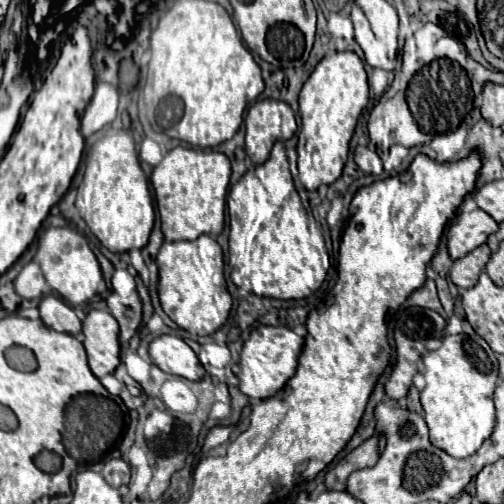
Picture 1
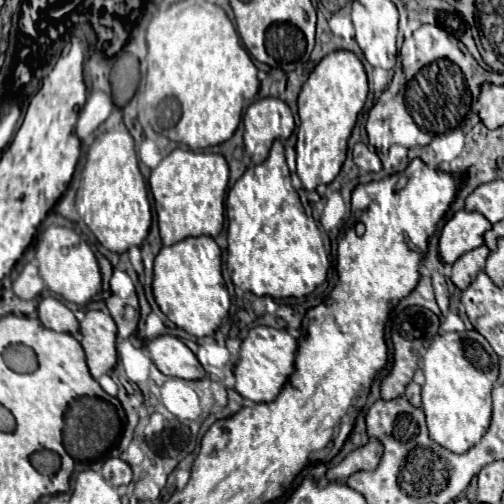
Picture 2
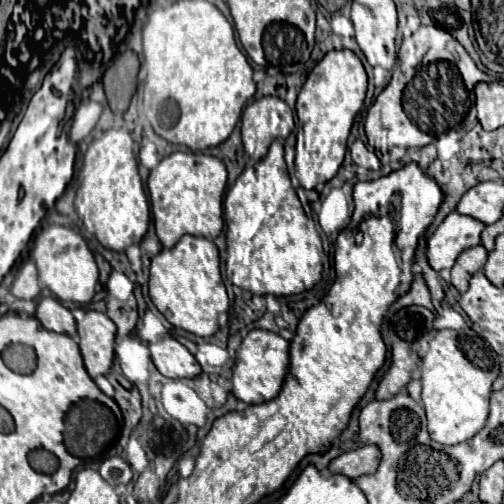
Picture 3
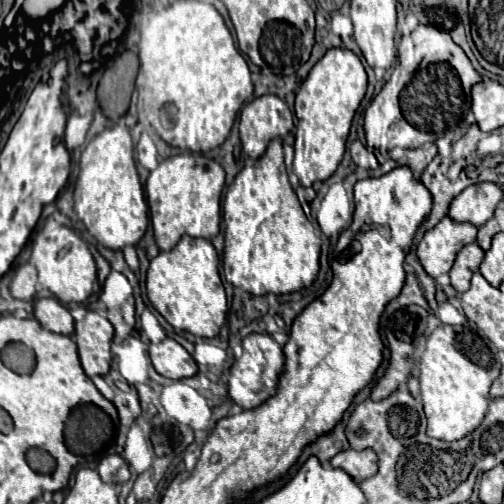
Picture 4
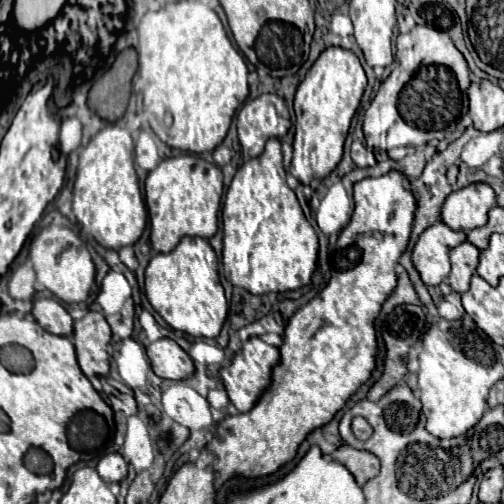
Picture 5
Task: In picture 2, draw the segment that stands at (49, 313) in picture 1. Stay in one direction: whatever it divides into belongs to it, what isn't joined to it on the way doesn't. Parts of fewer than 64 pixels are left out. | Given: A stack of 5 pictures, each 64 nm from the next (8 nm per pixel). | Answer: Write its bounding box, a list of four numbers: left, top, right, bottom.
[38,296,78,336]

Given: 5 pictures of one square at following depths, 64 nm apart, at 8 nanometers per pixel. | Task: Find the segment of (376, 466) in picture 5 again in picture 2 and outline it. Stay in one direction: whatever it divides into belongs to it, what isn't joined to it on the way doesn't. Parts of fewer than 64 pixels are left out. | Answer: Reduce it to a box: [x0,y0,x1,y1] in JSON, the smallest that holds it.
[326,438,382,484]

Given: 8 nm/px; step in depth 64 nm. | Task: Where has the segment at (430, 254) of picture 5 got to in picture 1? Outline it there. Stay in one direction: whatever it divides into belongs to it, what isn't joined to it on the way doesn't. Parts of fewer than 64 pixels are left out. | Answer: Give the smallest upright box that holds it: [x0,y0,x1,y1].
[448,208,498,260]

